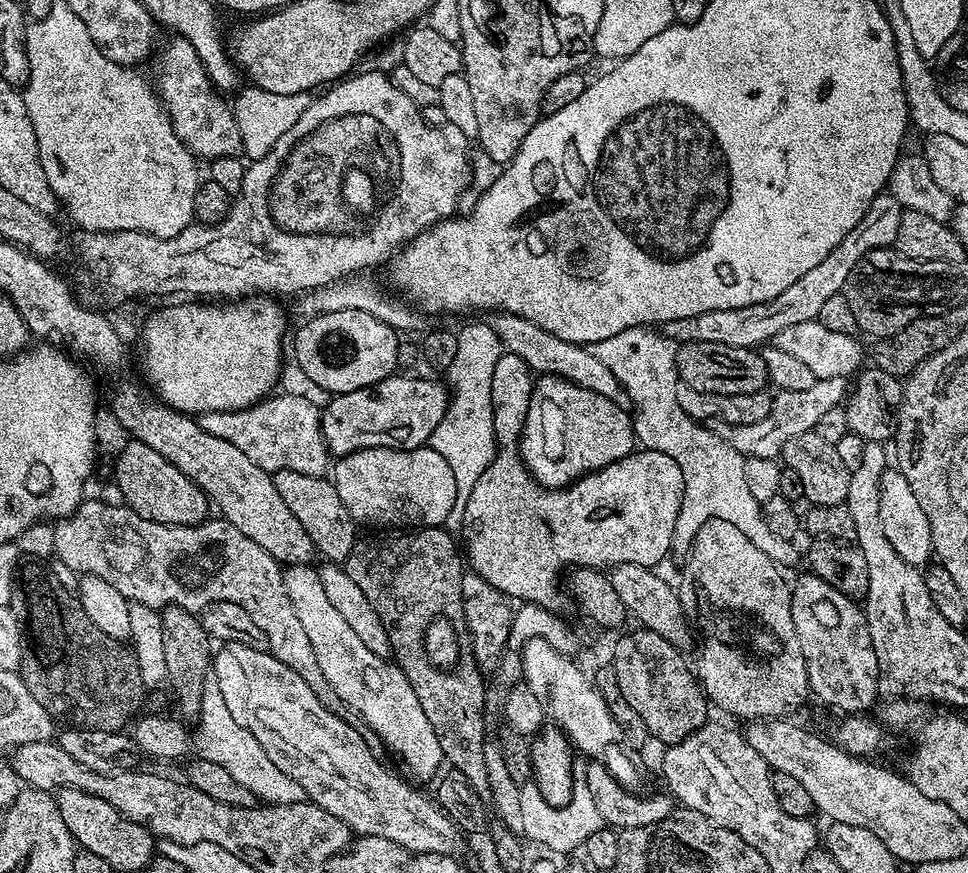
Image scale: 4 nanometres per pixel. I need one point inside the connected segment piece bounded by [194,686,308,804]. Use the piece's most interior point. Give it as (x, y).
(220, 738)

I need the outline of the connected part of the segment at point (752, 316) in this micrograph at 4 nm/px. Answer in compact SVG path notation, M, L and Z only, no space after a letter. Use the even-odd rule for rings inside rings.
M888 191L881 192L870 202L870 210L866 210L862 222L858 222L858 226L854 226L854 230L850 230L850 234L846 234L846 238L842 238L842 242L838 242L838 246L834 246L834 250L830 250L830 254L826 254L818 266L806 270L806 274L802 274L794 286L782 290L778 298L770 298L770 302L758 302L754 306L738 306L734 310L706 310L706 314L674 318L663 325L664 335L675 340L677 345L718 342L718 346L759 349L775 341L782 330L798 326L798 322L819 320L822 306L829 298L834 298L834 294L843 292L846 278L850 278L850 270L854 270L856 263L867 252L895 245L901 211L899 202Z

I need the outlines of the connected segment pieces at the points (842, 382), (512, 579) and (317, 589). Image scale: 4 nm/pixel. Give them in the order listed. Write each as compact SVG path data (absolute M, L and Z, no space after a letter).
M822 378L814 382L814 386L808 387L807 390L786 390L785 392L777 391L772 396L772 405L770 414L758 422L749 424L722 424L717 423L714 431L723 438L738 454L746 458L766 458L775 460L781 455L790 442L790 438L798 438L798 434L806 434L813 431L818 426L822 414L843 405L850 391L849 381L845 378Z
M501 351L490 382L496 456L479 476L478 482L474 482L470 498L466 498L462 548L471 571L486 578L486 582L490 582L490 586L498 589L503 596L516 602L560 610L565 600L561 588L562 573L569 566L601 570L620 563L656 566L664 555L672 552L674 522L678 522L678 510L684 497L684 479L674 458L667 454L634 450L626 458L599 468L597 472L589 472L566 488L544 488L536 483L520 458L520 436L524 432L524 420L528 417L533 383L534 376L526 362L514 354Z
M290 564L283 569L283 574L286 594L290 594L290 606L294 606L298 622L302 622L302 627L310 637L314 658L318 658L318 666L322 666L326 682L334 686L334 694L338 694L345 709L352 711L353 708L368 723L367 731L375 732L381 745L385 749L388 747L418 779L435 777L441 771L440 764L445 763L442 746L438 746L438 738L426 714L422 714L422 706L414 690L410 690L410 682L406 682L395 663L368 649L362 638L358 638L354 629L342 619L342 614L330 606L315 567Z

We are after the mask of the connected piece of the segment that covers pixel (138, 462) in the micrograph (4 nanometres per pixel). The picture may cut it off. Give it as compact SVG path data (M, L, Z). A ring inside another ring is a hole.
M129 439L128 445L120 452L116 460L115 484L121 487L125 505L138 513L144 520L153 520L159 524L174 526L194 526L202 524L210 516L208 495L178 466L166 462L158 450L150 450L142 442ZM209 508L209 512L208 512Z

